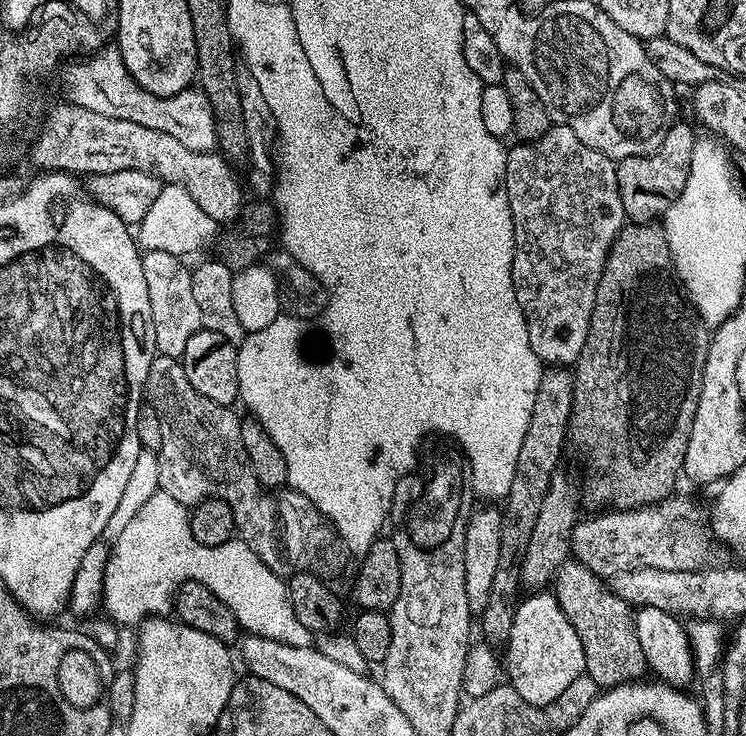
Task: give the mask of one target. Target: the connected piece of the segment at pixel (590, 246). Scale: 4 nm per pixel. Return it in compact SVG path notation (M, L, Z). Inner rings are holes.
M553 124L542 138L513 145L507 149L504 181L514 222L516 249L512 277L518 306L526 318L530 346L541 365L572 366L580 357L590 330L594 298L606 258L626 223L622 194L618 194L617 161L586 146L586 142L564 124Z

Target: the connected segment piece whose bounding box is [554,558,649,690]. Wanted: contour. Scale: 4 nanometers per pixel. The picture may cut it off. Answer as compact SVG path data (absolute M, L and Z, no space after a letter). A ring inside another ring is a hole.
M569 559L556 572L554 595L558 606L562 606L562 614L566 614L570 626L574 626L578 634L578 642L582 642L584 671L587 676L594 678L597 689L607 690L617 688L620 684L639 681L643 677L640 675L649 671L646 657L638 643L638 634L635 633L633 609L622 598L614 594L601 577L580 564L577 559Z

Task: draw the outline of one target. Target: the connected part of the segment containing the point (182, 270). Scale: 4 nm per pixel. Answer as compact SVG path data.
M166 250L145 251L142 255L142 274L146 274L146 294L150 294L150 314L154 318L156 350L161 356L183 357L186 342L201 331L200 315L194 299L192 274L181 257L166 254Z

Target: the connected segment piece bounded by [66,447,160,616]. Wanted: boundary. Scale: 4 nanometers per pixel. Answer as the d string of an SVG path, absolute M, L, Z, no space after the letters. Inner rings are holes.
M141 447L138 459L134 461L134 471L130 473L130 478L126 481L126 487L122 498L118 501L118 507L114 509L114 514L110 514L110 522L106 522L104 527L103 542L97 542L82 554L82 562L78 562L78 574L74 574L72 589L68 595L66 605L67 611L73 612L76 616L88 616L95 608L101 607L104 598L104 571L108 561L109 546L126 530L126 526L154 498L154 494L160 491L160 458L159 455L151 448ZM105 543L105 544L104 544Z

